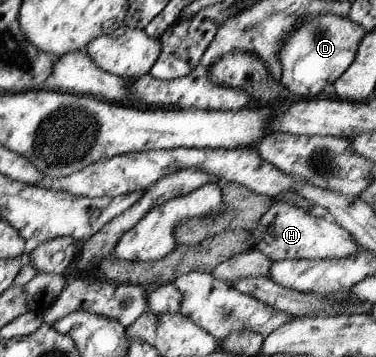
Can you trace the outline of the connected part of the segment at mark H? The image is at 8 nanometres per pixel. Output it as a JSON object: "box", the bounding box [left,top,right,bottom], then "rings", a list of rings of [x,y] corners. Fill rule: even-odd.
{"box":[253,200,360,262],"rings":[[[273,200],[270,210],[259,220],[258,226],[253,231],[255,238],[255,249],[264,253],[272,262],[277,260],[340,260],[355,256],[360,250],[358,243],[351,237],[351,234],[343,229],[337,222],[329,216],[318,218],[305,209]]]}

